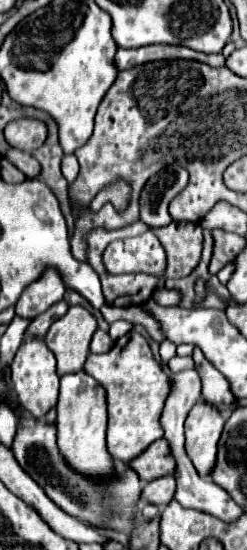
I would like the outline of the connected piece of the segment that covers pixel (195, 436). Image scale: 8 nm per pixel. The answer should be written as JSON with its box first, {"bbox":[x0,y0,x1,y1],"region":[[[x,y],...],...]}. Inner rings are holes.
{"bbox":[186,401,224,479],"region":[[[198,401],[186,419],[186,453],[202,479],[208,479],[216,463],[218,439],[224,427],[224,417],[210,403]]]}

